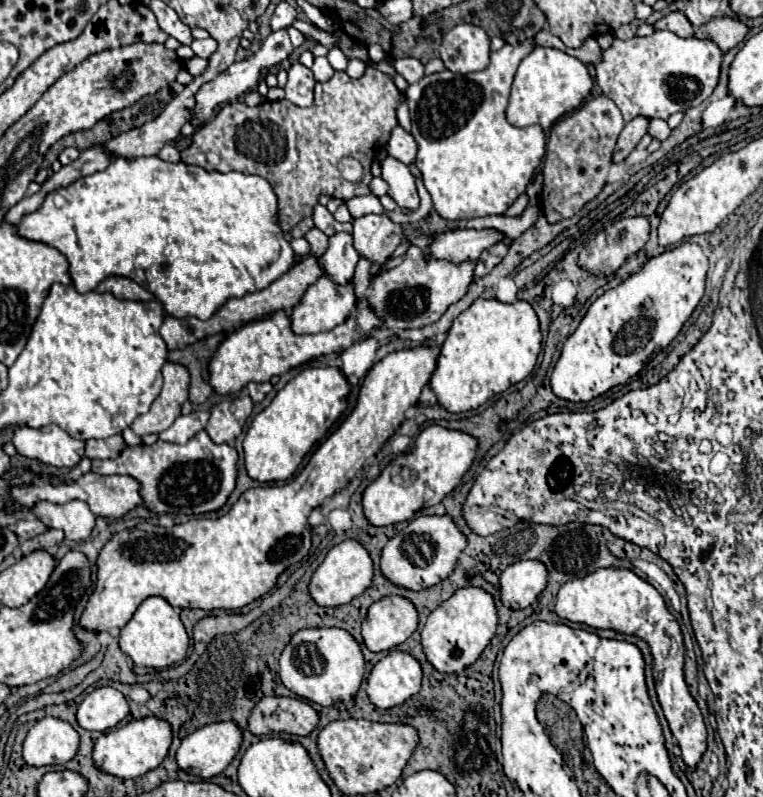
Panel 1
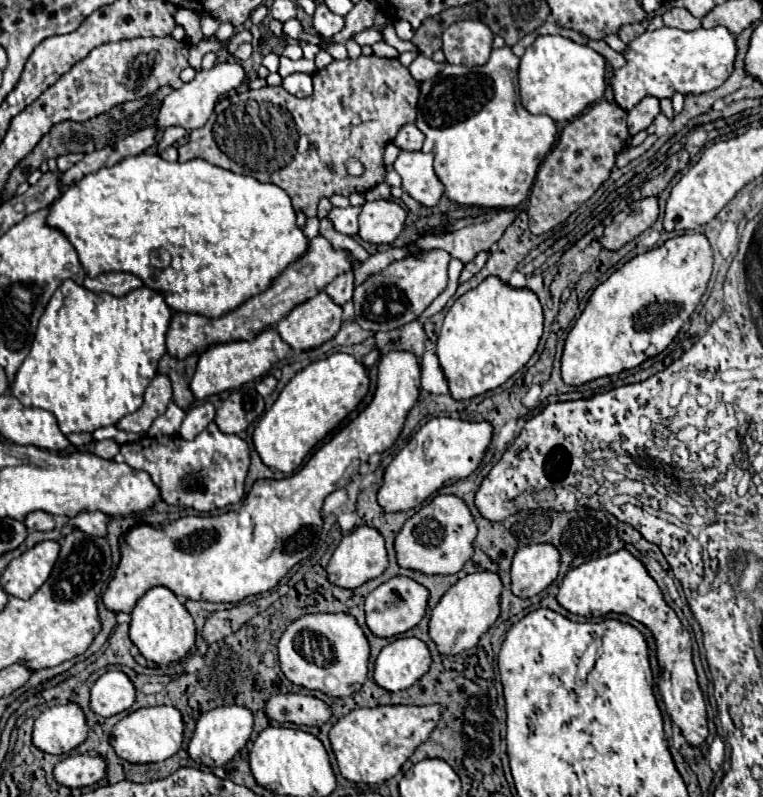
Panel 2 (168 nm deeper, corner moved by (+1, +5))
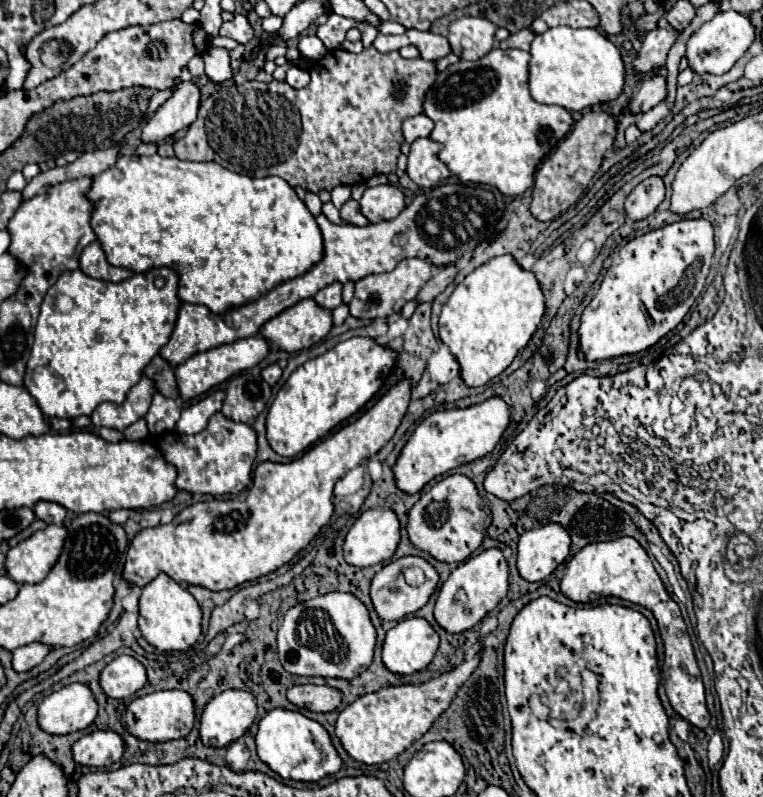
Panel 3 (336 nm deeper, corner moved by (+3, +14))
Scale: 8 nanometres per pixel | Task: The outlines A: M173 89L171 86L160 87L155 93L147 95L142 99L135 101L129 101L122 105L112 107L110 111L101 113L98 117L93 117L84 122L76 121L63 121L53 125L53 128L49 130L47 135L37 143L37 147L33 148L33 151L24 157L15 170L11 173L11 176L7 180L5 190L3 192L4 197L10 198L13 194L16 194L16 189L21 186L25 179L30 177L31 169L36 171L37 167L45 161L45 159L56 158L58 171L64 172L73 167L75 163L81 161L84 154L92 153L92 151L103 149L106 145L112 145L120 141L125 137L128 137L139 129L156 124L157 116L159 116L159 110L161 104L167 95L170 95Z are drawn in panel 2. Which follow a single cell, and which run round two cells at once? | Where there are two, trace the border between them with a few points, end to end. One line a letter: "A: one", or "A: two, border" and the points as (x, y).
A: two, border (83, 154), (80, 152), (66, 152), (55, 157)

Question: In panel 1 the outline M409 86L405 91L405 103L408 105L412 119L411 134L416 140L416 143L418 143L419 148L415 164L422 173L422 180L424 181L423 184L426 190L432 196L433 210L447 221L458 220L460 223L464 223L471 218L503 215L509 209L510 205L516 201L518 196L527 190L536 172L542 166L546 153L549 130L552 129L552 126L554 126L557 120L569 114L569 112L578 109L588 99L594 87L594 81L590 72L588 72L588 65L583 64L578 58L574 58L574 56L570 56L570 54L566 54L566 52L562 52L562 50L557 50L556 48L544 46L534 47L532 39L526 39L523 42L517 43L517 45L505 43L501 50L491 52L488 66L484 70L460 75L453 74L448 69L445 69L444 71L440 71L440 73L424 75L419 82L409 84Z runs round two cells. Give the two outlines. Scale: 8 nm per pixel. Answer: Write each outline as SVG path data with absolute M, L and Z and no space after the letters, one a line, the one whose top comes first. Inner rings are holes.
M532 39L517 45L505 43L501 50L491 52L484 70L466 75L453 74L448 69L424 75L419 82L409 84L405 103L411 116L411 134L418 143L415 161L422 173L424 186L432 196L433 210L445 220L464 223L471 218L503 215L518 196L527 190L540 170L546 153L547 133L537 124L517 127L508 122L506 110L511 86L520 61L534 48Z
M535 46L520 61L511 86L506 118L517 127L537 124L548 134L557 120L578 109L588 99L593 87L587 64L562 50Z

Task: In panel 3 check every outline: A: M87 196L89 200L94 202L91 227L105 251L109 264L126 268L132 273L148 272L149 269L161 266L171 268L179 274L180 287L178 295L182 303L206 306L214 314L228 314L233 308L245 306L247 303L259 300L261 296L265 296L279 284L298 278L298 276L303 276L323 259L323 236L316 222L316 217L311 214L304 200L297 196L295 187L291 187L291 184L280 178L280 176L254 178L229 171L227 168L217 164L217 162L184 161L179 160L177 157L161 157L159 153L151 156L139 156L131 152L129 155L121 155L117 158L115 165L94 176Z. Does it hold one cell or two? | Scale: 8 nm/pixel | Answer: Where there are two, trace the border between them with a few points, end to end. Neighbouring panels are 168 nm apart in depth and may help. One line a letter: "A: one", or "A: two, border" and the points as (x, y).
A: one

